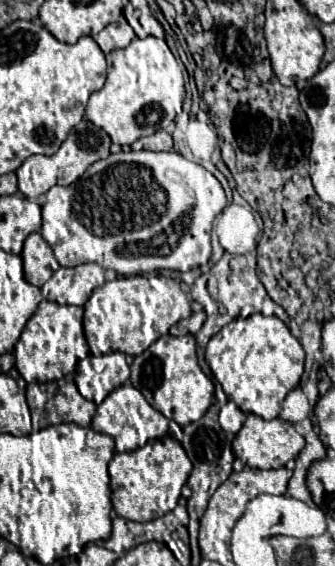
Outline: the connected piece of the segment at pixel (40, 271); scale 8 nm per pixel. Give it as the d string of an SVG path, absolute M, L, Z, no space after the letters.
M32 233L24 241L22 261L24 261L26 281L30 281L32 285L38 285L38 287L42 287L52 277L52 273L60 267L54 257L52 247L44 241L44 237L40 233Z

